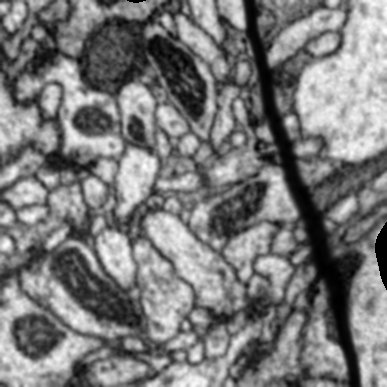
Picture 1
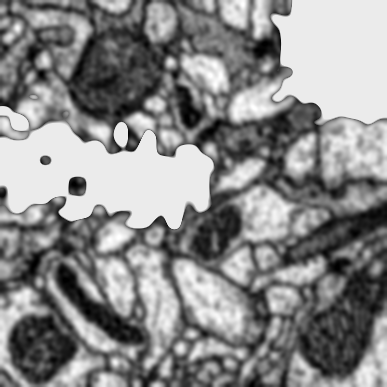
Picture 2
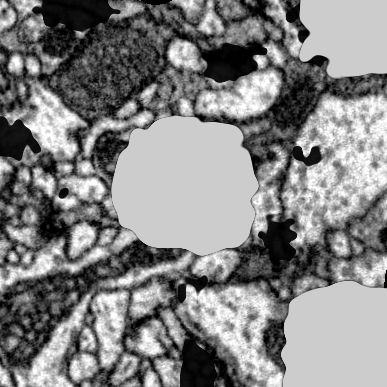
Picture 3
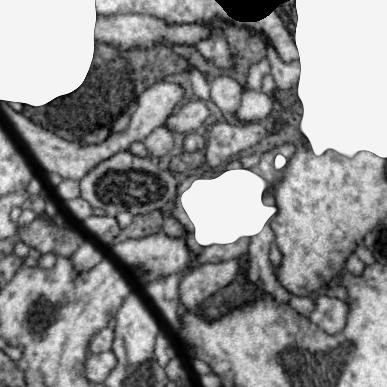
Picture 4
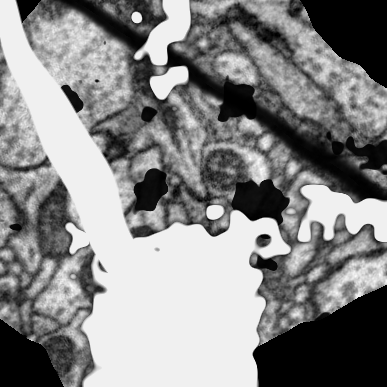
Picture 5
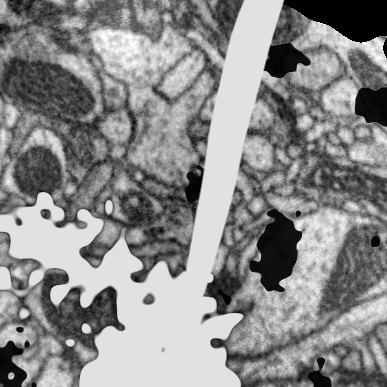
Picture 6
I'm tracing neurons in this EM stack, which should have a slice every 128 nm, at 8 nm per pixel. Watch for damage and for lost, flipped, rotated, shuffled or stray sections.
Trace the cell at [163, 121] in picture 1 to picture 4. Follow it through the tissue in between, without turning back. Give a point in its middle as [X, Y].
[161, 142]

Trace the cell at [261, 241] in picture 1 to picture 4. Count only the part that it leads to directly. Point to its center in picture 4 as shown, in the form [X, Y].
[204, 281]

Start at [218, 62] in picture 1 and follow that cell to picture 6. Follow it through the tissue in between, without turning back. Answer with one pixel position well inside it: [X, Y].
[259, 154]

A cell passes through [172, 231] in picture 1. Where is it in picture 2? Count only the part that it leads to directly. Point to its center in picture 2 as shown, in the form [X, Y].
[212, 302]

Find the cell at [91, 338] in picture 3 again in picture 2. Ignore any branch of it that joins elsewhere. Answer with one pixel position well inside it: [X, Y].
[118, 364]

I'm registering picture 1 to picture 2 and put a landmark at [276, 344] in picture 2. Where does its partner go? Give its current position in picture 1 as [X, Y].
[282, 329]

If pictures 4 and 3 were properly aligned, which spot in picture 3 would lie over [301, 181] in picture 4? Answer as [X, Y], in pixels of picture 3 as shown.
[303, 175]

